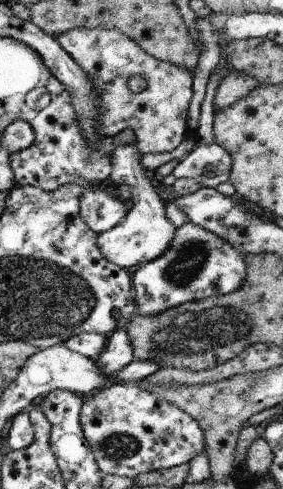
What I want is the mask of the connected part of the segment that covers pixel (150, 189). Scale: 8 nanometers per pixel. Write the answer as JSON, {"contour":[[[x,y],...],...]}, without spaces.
{"contour":[[[121,144],[107,156],[112,165],[110,177],[123,178],[125,184],[131,186],[132,199],[126,216],[113,229],[98,234],[98,246],[103,255],[120,268],[131,269],[161,257],[174,240],[176,225],[173,225],[166,214],[166,202],[159,198],[155,185],[156,176],[149,173],[140,162],[140,153],[133,144]]]}

